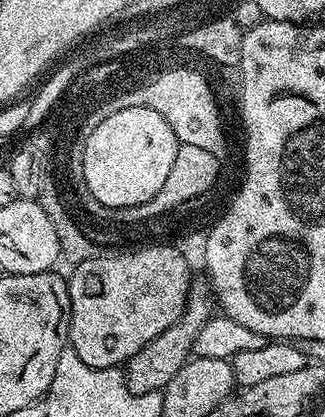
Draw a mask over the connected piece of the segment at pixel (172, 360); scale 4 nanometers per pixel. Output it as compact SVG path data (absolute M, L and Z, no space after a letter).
M202 282L192 283L191 292L187 295L187 309L169 326L169 330L161 330L153 342L141 346L137 354L133 354L127 359L125 365L125 375L127 377L127 388L133 393L140 396L150 392L162 392L169 382L173 382L173 374L181 370L187 361L192 359L194 340L201 328L213 317L217 304L213 299L213 289L210 283Z

